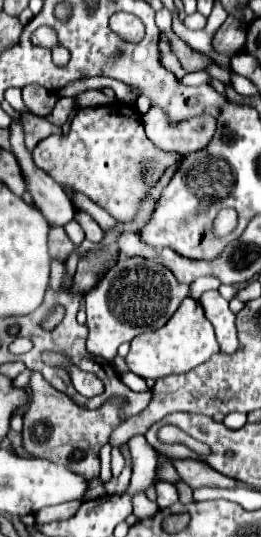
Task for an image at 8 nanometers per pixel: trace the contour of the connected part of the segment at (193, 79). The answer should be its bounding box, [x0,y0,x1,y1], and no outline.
[180,70,210,86]

